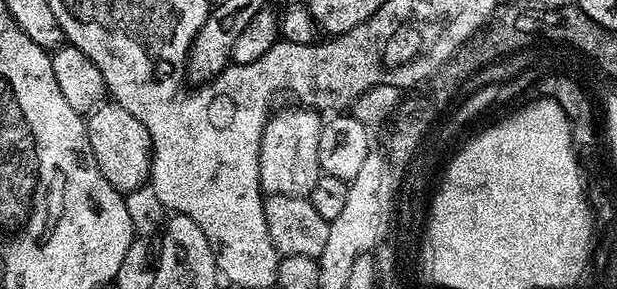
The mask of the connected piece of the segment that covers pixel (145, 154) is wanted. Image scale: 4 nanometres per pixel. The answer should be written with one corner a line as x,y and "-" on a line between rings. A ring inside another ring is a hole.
104,102
86,118
86,131
96,165
111,186
121,194
144,186
152,174
153,142
147,127
118,103

